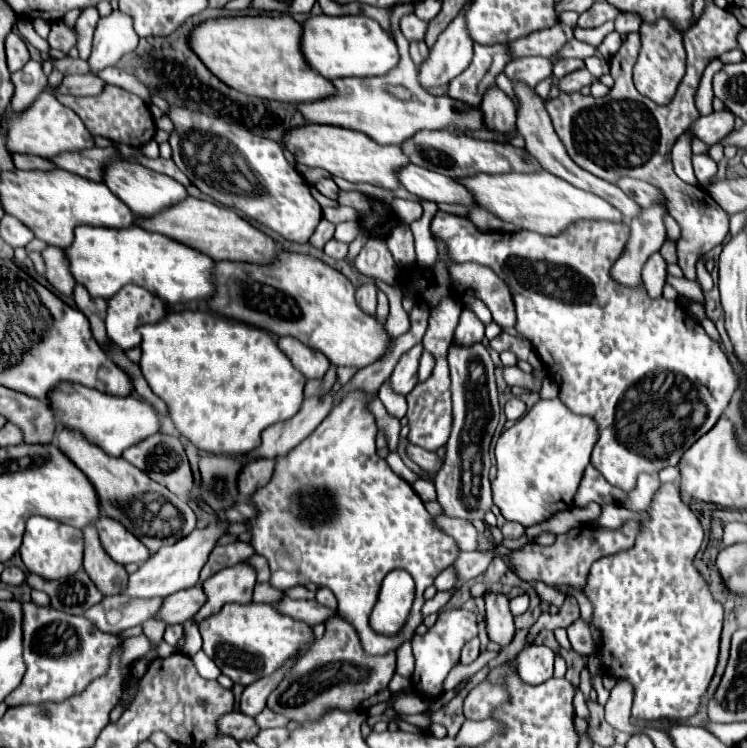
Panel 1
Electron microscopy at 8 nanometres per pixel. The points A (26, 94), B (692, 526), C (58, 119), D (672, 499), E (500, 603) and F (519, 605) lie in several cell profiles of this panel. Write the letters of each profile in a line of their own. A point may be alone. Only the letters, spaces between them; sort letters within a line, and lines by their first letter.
A
B D
C
E
F

